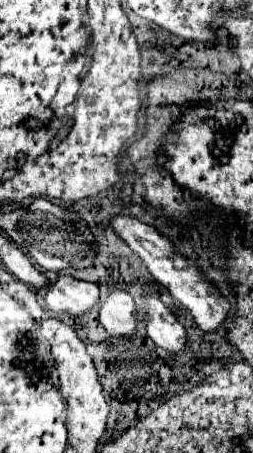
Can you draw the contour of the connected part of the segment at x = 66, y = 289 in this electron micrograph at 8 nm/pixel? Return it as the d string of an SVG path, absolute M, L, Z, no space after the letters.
M60 274L58 280L46 288L44 300L50 312L80 318L98 304L98 284L80 282L70 274Z

